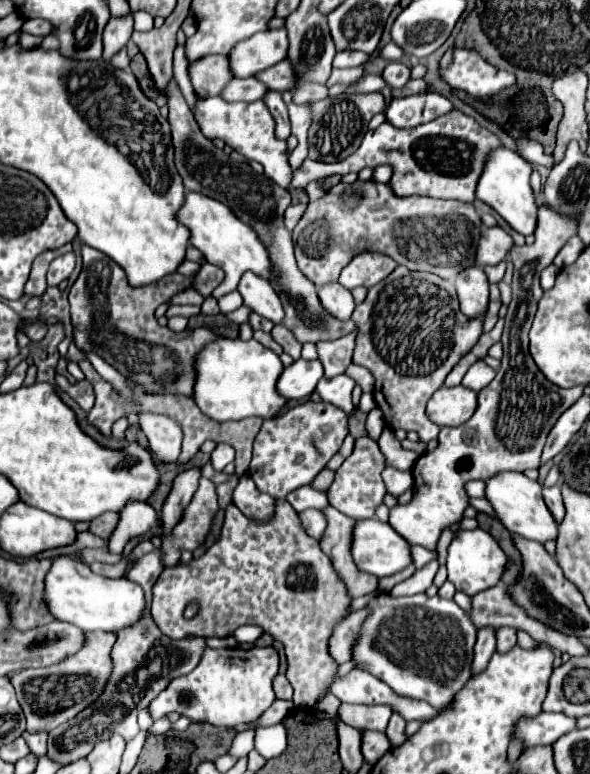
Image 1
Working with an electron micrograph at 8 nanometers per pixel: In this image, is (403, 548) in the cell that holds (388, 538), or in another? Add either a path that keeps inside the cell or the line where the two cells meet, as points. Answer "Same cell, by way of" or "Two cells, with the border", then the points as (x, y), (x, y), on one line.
Same cell, by way of (400, 544)

